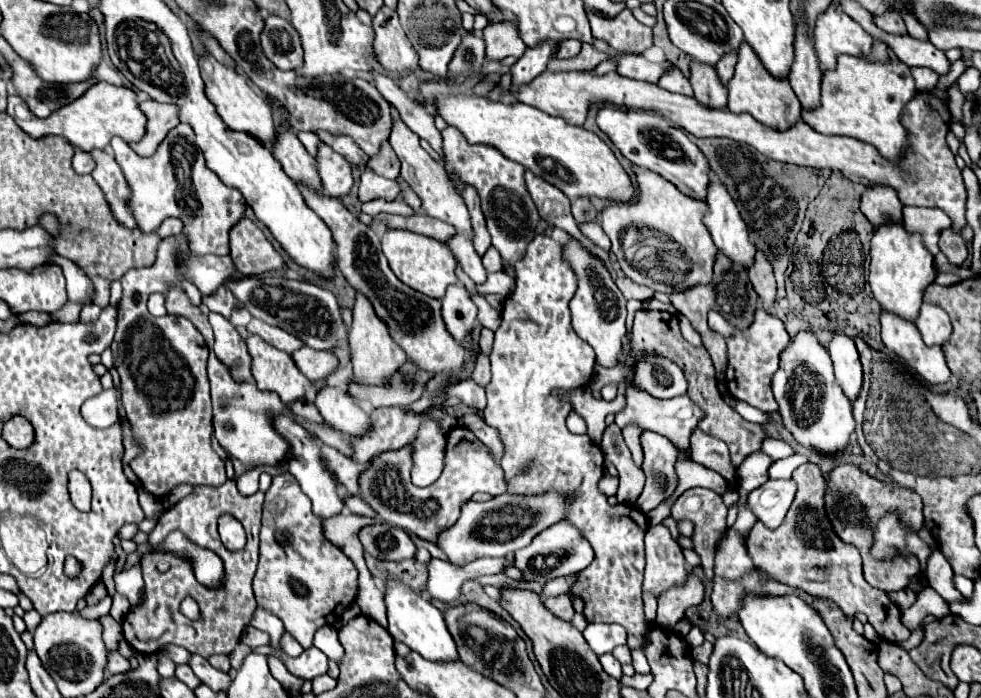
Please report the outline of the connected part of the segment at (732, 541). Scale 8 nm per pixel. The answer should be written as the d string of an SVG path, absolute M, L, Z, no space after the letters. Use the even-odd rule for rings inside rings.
M727 530L727 534L717 546L715 576L723 576L727 580L739 580L751 570L753 570L753 562L747 556L745 540L735 530Z

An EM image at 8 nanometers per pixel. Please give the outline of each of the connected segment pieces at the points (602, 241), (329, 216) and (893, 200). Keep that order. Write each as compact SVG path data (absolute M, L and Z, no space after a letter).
M583 222L583 224L579 224L579 228L599 248L603 248L603 250L609 250L611 248L611 240L605 236L603 228L597 222Z
M301 188L301 194L307 206L317 212L317 216L331 228L337 244L339 270L353 290L361 292L371 302L377 316L387 324L391 338L405 350L409 360L421 370L433 374L461 370L465 364L465 346L449 334L441 316L441 302L403 284L391 272L377 232L371 226L359 222L341 202L337 202L337 198L329 198L325 194L317 196L317 192L305 192L305 188Z
M889 186L867 188L865 196L861 196L861 212L869 218L869 222L875 228L887 222L891 224L903 222L903 204L897 198L897 192Z

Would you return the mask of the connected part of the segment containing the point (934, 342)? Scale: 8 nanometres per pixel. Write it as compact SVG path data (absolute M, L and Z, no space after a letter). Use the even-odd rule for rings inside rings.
M933 304L921 306L921 314L915 320L915 326L919 328L927 346L943 346L953 332L947 312Z

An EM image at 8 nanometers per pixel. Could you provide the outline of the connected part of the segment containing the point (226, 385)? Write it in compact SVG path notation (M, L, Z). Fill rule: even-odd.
M213 350L209 354L207 372L211 380L211 398L213 398L213 424L215 424L215 436L223 450L231 456L235 466L235 478L245 474L247 470L253 470L257 466L281 466L289 458L289 442L275 430L273 420L277 416L287 416L295 420L295 414L285 406L277 394L273 392L261 392L253 382L249 384L237 384L229 376L229 370L217 356L213 356Z

